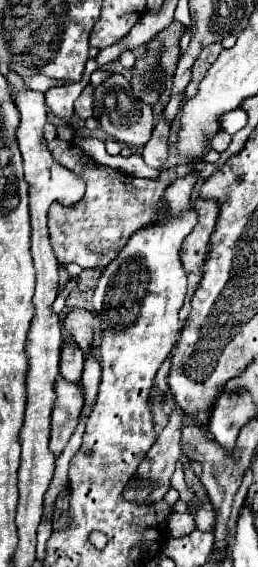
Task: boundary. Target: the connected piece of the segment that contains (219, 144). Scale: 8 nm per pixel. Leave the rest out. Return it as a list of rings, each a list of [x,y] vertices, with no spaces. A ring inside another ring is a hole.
[[[221,130],[213,140],[211,140],[211,148],[213,150],[217,150],[217,152],[221,152],[221,150],[225,150],[227,146],[229,146],[229,142],[231,142],[231,134],[229,132],[225,132],[225,130]]]

